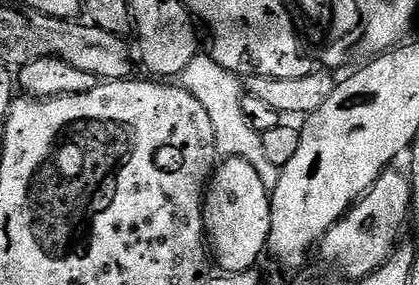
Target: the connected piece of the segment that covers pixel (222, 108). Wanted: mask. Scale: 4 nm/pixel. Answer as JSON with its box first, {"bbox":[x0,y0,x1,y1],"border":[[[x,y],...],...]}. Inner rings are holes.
{"bbox":[179,54,280,193],"border":[[[198,54],[189,62],[185,72],[179,77],[180,85],[191,96],[200,101],[201,106],[212,121],[216,153],[222,157],[241,158],[249,160],[261,177],[261,184],[265,185],[268,193],[277,188],[280,179],[280,167],[266,159],[262,147],[262,135],[250,127],[241,109],[243,84],[240,77],[221,67],[209,54]]]}

